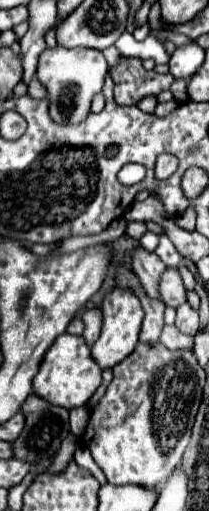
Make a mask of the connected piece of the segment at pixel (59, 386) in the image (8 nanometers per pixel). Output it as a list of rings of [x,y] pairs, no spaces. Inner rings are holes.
[[[68,332],[60,334],[54,344],[48,348],[44,360],[40,362],[38,374],[34,376],[34,392],[48,400],[50,404],[64,406],[64,408],[76,408],[88,402],[88,398],[96,392],[96,388],[102,384],[102,370],[90,356],[90,348],[82,336],[72,336]]]

